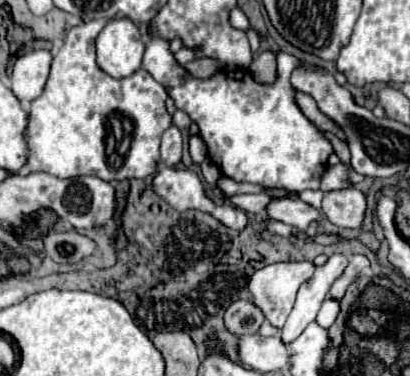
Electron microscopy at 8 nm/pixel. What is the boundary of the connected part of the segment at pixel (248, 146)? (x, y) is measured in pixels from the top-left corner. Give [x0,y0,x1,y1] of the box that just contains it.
[142,36,334,192]

